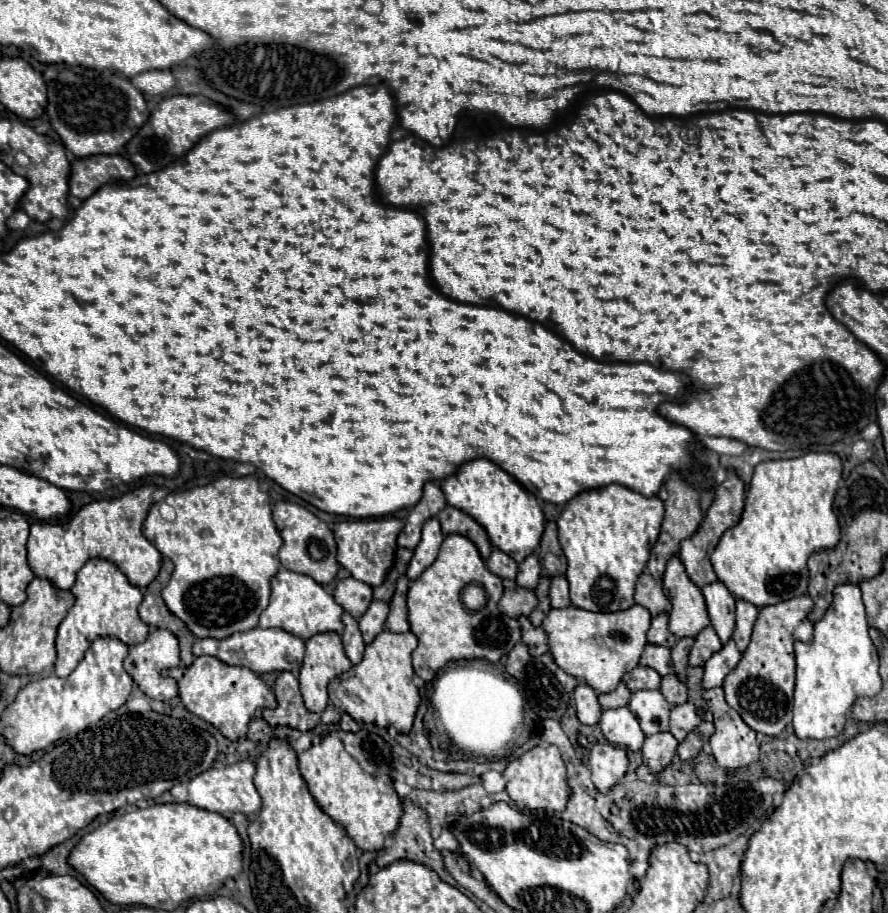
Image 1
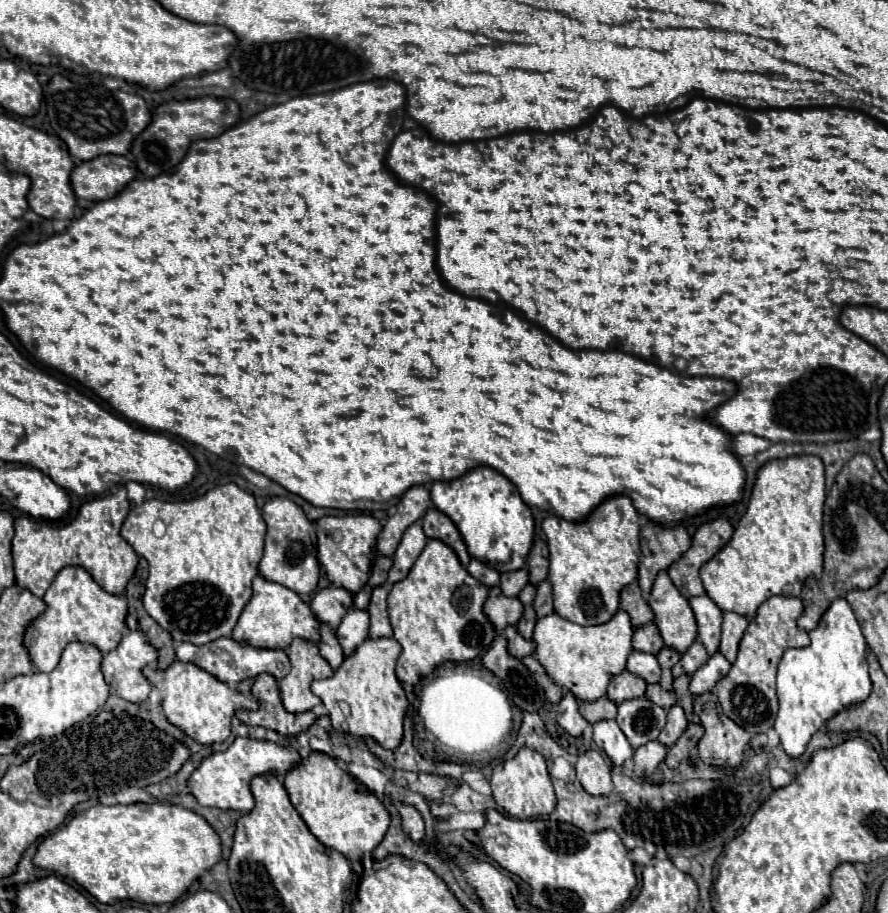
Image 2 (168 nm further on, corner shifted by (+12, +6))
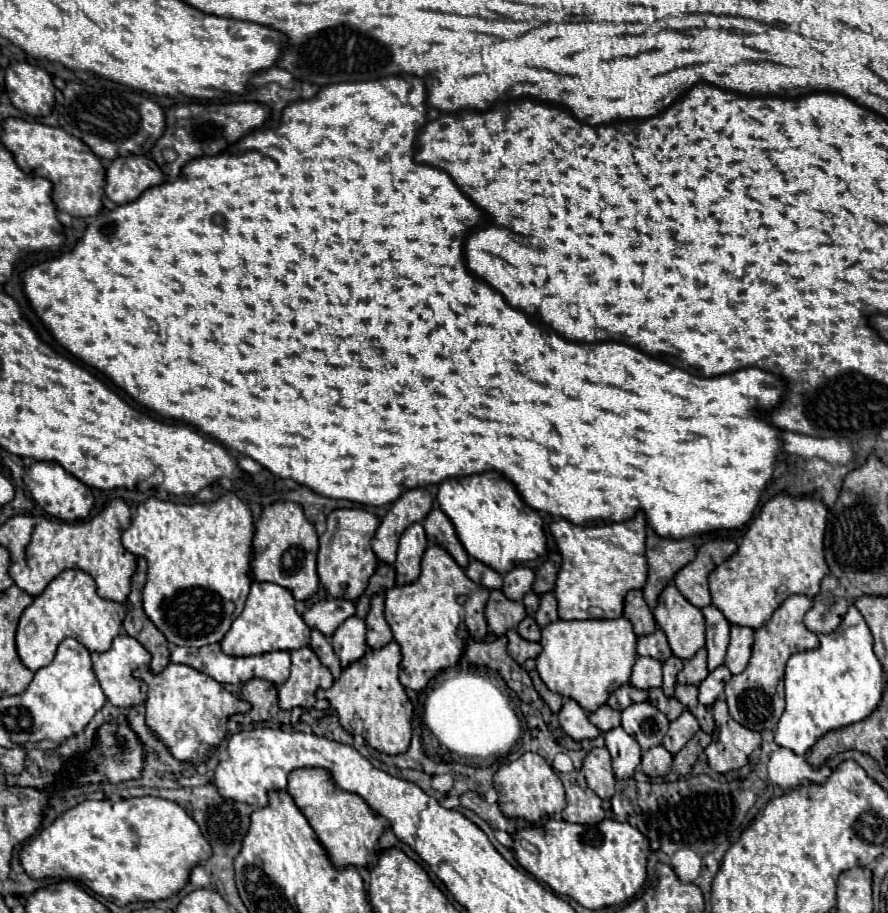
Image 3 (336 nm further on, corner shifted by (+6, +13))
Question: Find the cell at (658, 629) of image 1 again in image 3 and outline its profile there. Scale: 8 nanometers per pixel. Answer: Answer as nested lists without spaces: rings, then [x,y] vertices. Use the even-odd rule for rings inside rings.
[[[657,629],[655,633],[651,635],[643,635],[639,637],[637,641],[637,653],[641,657],[651,657],[651,659],[657,659],[657,661],[665,661],[669,659],[671,655],[671,649],[669,649],[669,643],[667,643],[667,637],[661,629]]]

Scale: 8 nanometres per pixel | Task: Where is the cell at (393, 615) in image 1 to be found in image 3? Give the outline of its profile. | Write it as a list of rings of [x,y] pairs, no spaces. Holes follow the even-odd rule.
[[[375,595],[371,599],[371,609],[365,619],[365,625],[367,625],[365,643],[369,649],[381,649],[385,647],[385,643],[393,641],[393,633],[383,615],[383,595]]]

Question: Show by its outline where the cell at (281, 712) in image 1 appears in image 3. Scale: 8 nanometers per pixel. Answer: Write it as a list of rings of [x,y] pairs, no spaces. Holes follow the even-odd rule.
[[[251,679],[241,689],[241,699],[251,703],[251,711],[243,715],[241,723],[269,721],[277,725],[291,725],[293,711],[281,711],[277,707],[277,689],[265,679]]]

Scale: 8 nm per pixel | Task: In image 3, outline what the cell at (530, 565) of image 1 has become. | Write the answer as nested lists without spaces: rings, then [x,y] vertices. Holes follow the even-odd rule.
[[[517,567],[509,573],[503,575],[503,593],[507,599],[513,601],[521,601],[525,597],[525,593],[531,591],[533,585],[533,571],[529,567]]]

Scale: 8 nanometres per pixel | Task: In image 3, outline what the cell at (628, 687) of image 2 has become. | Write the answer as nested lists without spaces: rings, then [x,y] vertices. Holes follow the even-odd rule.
[[[623,685],[619,687],[607,701],[607,705],[615,711],[623,711],[625,707],[633,705],[633,703],[641,703],[641,701],[647,701],[647,691],[641,691],[641,689],[635,689],[631,685]]]

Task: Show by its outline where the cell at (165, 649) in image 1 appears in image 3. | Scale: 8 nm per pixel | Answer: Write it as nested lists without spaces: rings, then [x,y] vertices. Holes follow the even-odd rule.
[[[121,633],[113,639],[113,645],[109,651],[105,653],[95,653],[93,655],[93,671],[95,671],[95,677],[107,697],[109,703],[113,703],[115,707],[135,707],[135,705],[141,705],[145,699],[147,699],[147,685],[139,679],[133,677],[133,671],[139,667],[139,665],[145,665],[151,661],[151,655],[149,651],[145,651],[141,647],[141,643],[137,643],[137,639]]]

